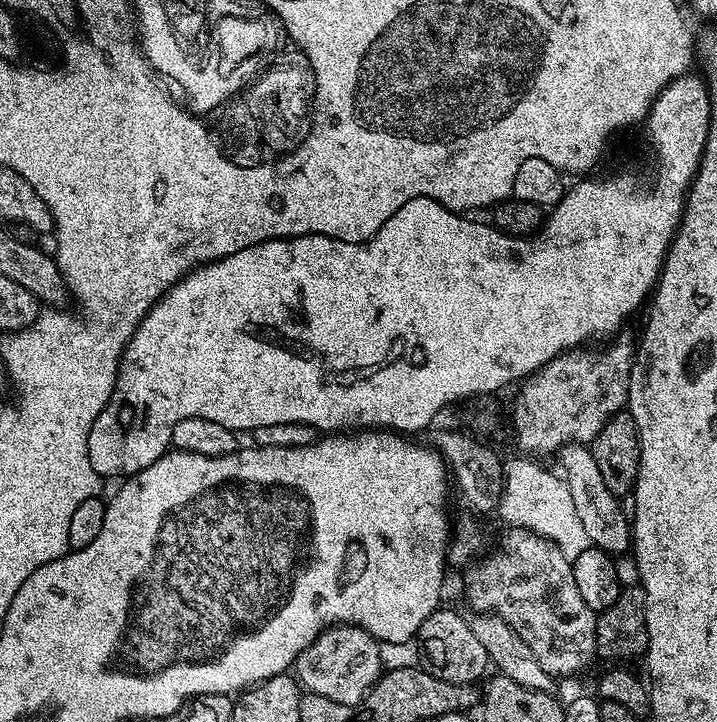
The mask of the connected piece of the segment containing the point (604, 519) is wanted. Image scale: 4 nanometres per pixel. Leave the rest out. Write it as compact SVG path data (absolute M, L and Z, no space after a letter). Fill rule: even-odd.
M565 444L558 453L558 459L564 469L562 475L568 483L570 496L574 498L574 510L578 510L578 518L586 529L591 547L600 548L604 552L619 554L628 552L632 547L632 526L629 513L624 513L621 497L615 496L606 486L602 478L602 470L594 462L591 451L582 444Z

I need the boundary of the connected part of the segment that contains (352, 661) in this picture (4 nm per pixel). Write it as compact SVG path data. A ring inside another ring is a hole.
M350 624L326 628L314 643L300 651L294 665L294 675L308 692L330 698L330 702L357 704L382 675L380 648L377 640L361 628Z

